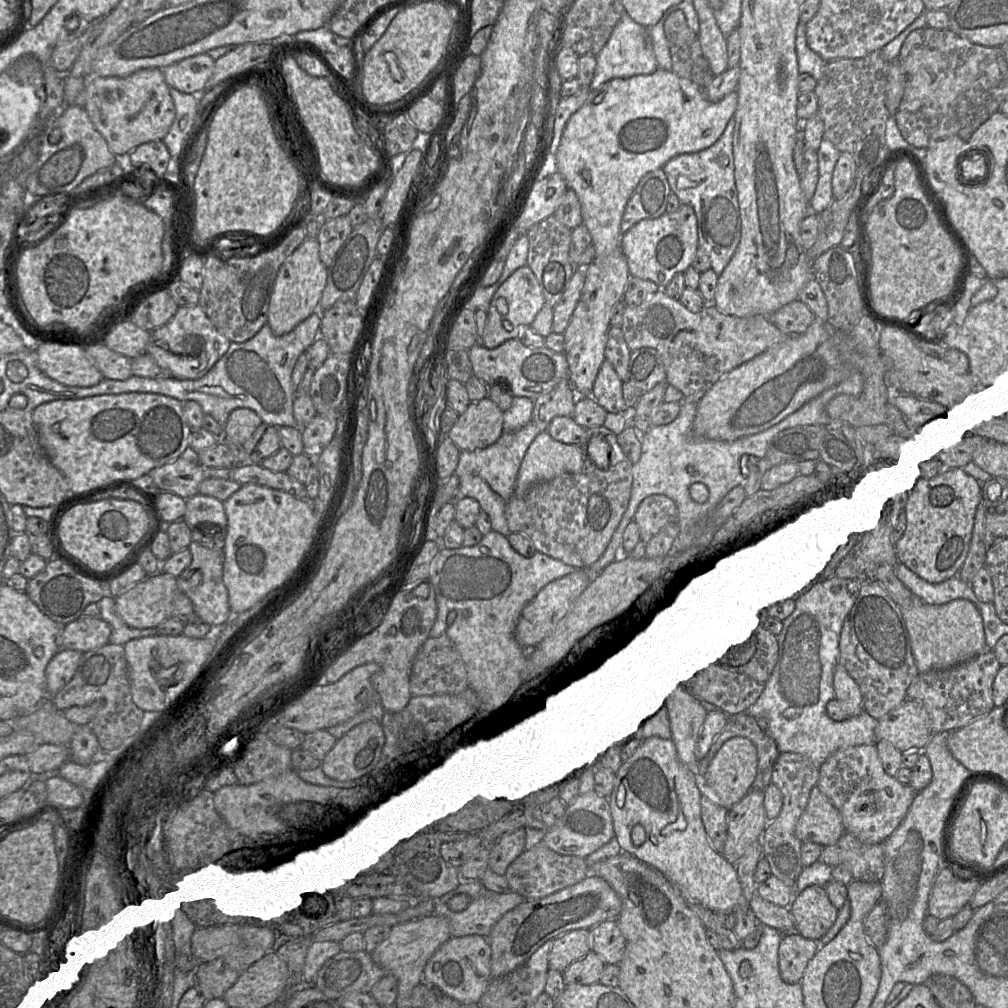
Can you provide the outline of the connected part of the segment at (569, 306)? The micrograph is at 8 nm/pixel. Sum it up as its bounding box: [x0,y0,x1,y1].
[552,268,585,334]

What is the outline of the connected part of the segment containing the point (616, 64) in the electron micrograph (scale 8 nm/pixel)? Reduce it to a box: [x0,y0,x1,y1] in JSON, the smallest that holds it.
[589,12,658,90]

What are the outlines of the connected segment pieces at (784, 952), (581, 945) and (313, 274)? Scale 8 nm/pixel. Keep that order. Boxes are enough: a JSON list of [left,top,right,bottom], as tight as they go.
[[778,932,819,984],[549,929,591,973],[267,238,327,336]]

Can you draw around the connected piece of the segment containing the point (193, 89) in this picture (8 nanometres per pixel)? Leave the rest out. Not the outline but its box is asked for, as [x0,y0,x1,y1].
[162,53,215,95]

